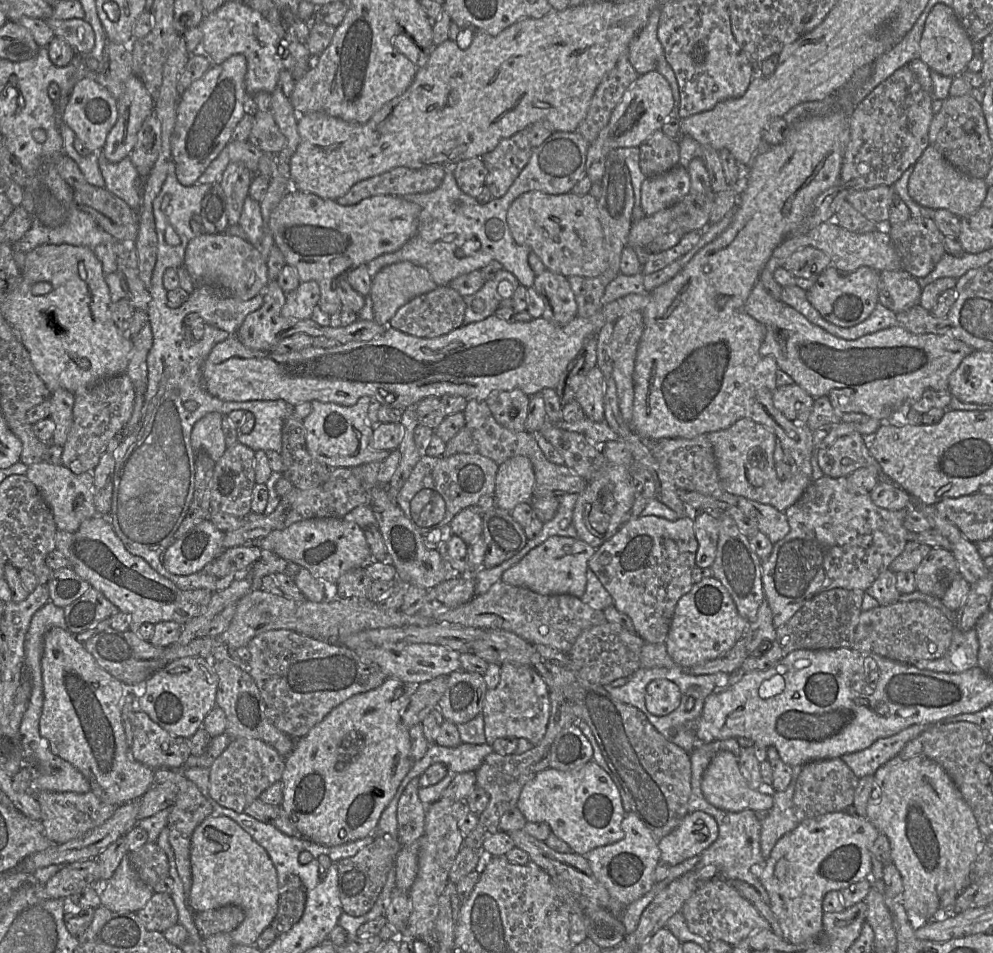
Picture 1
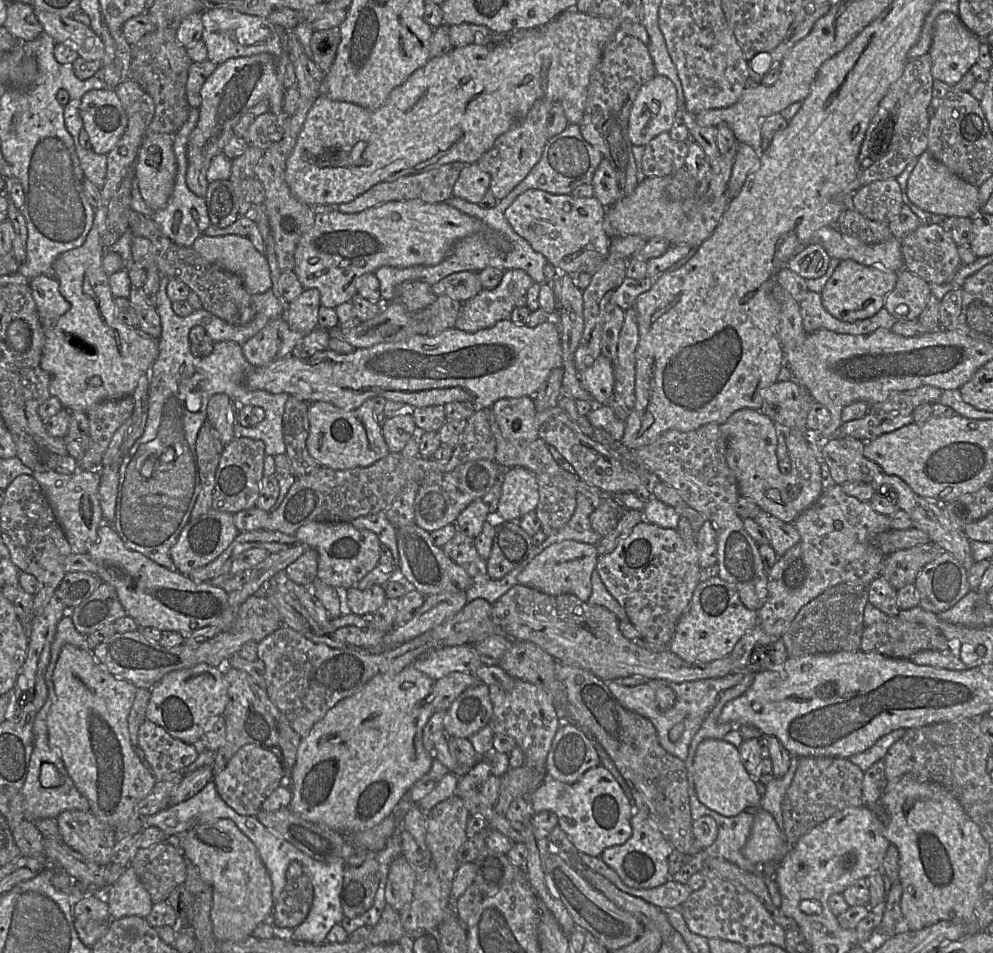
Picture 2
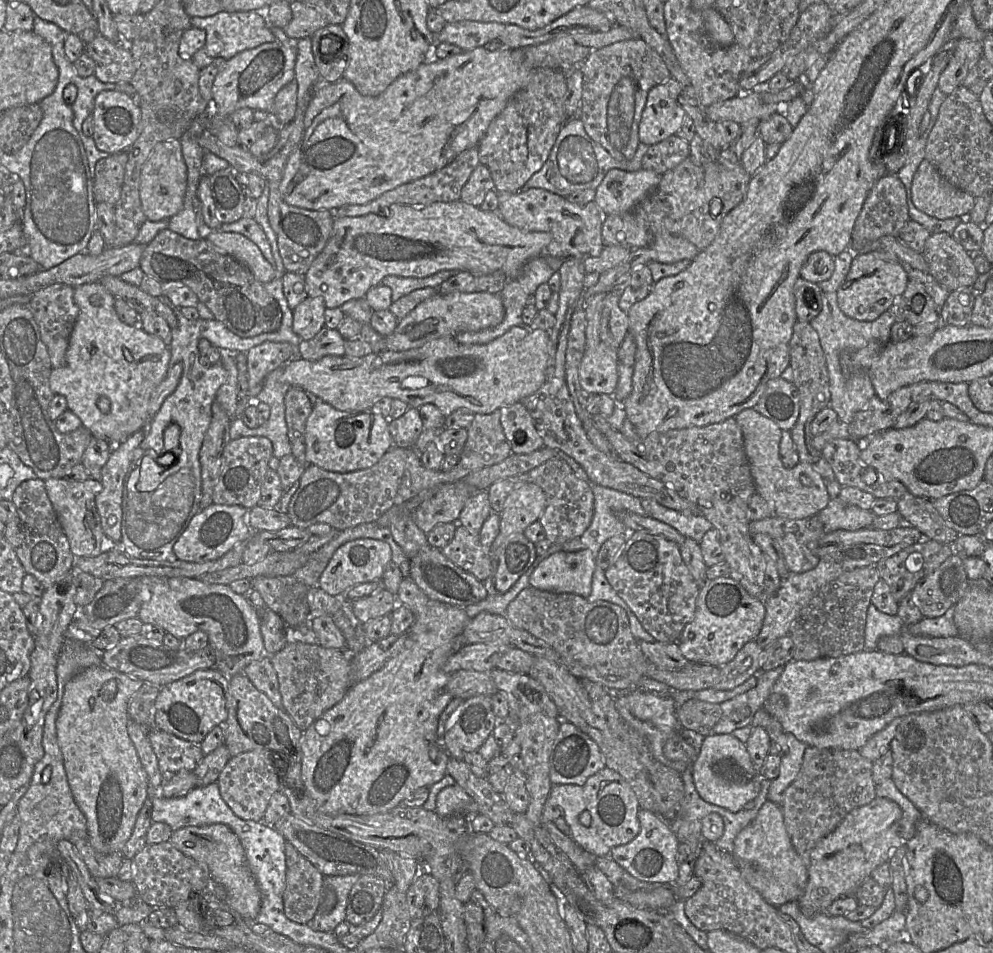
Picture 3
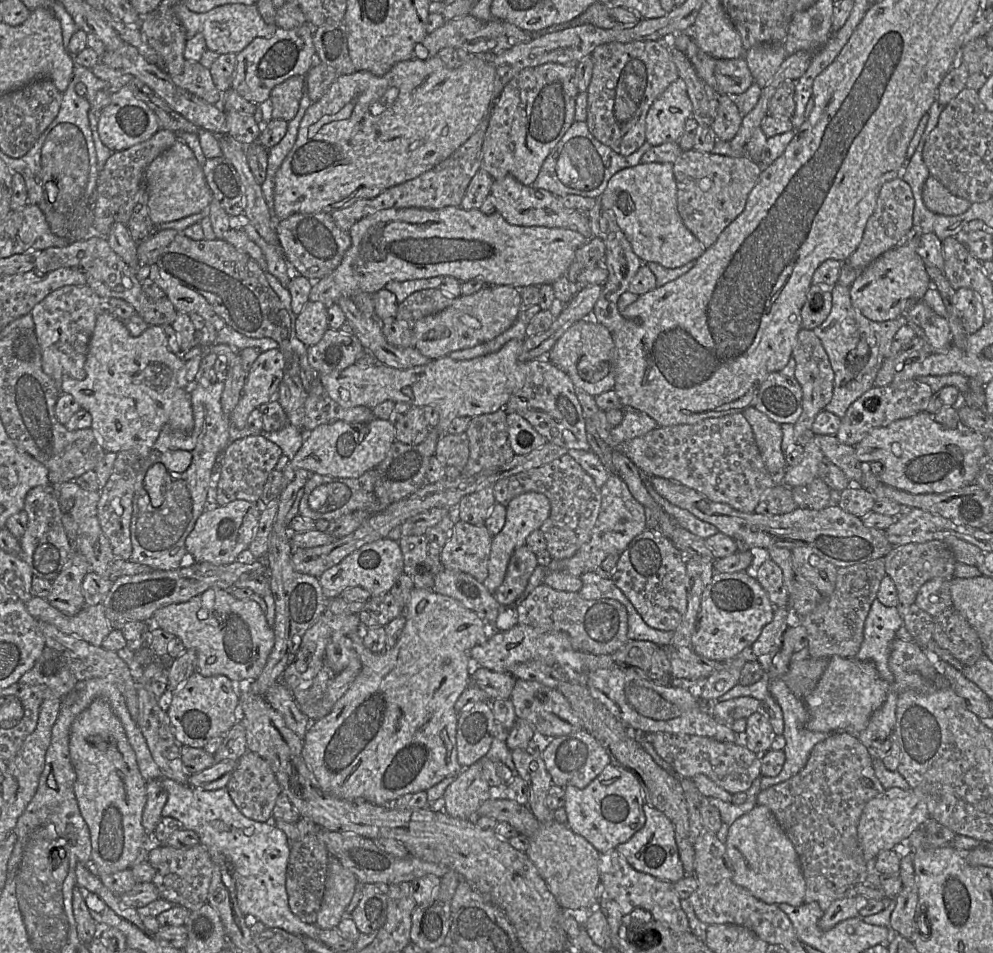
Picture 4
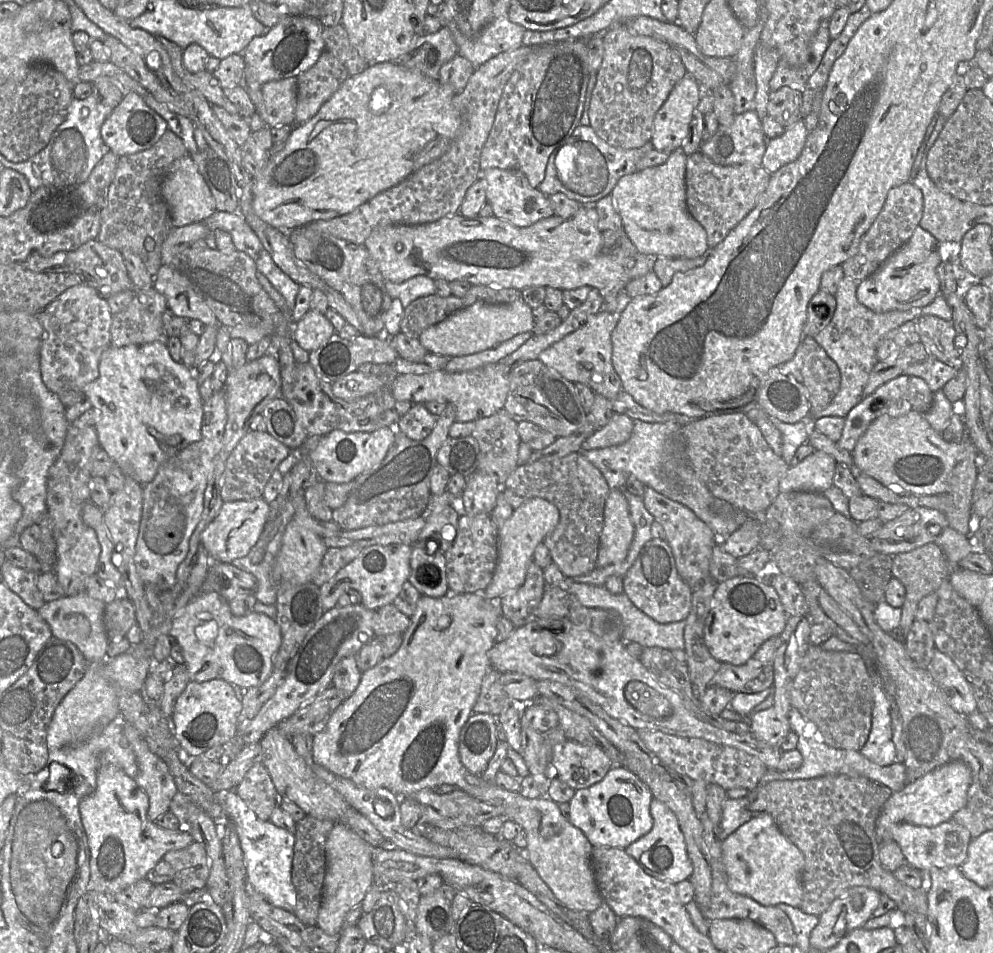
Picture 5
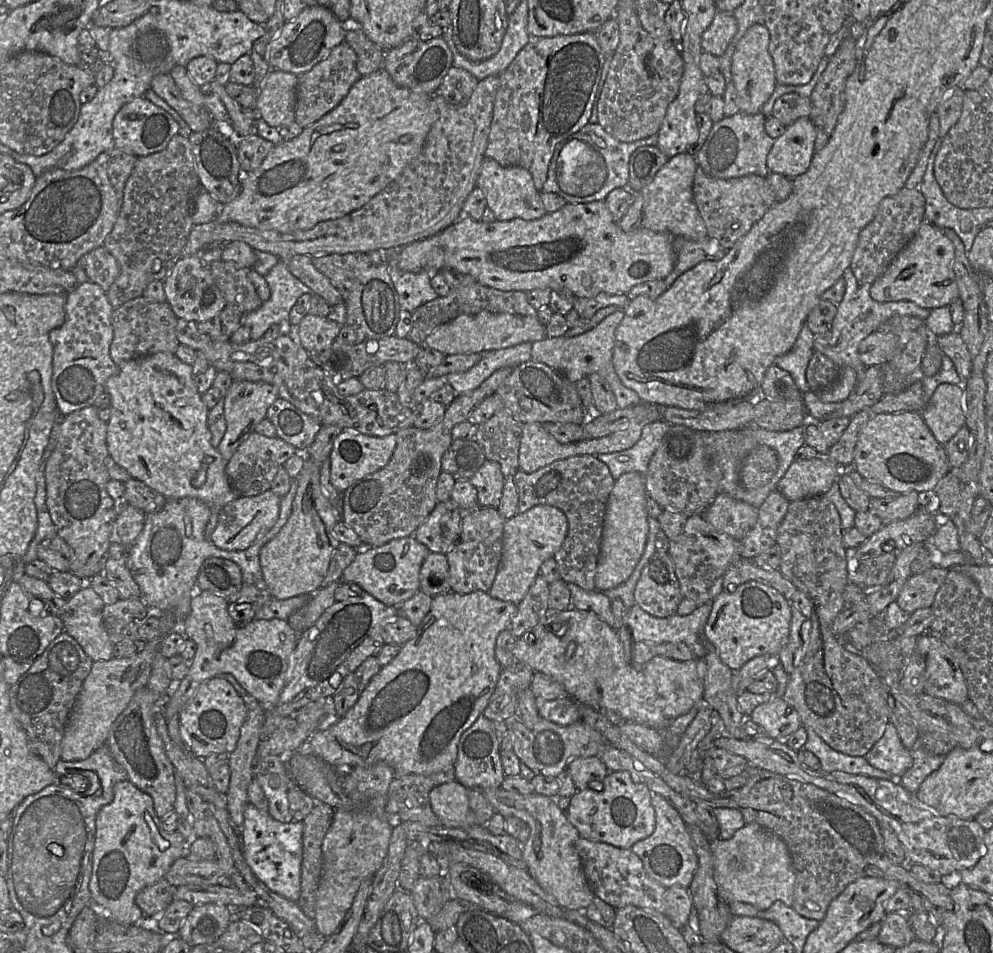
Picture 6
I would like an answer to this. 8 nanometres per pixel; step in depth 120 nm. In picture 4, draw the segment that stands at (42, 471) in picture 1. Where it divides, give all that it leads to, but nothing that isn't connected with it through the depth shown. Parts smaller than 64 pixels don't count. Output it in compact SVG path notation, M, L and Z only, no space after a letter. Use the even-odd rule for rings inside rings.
M68 481L59 484L53 484L58 500L68 500L73 498L75 503L70 511L63 512L62 522L66 530L68 538L72 544L72 548L82 554L90 564L91 571L102 576L104 568L109 567L115 555L109 539L101 529L98 519L98 501L100 499L100 491L88 491L83 489L75 481Z

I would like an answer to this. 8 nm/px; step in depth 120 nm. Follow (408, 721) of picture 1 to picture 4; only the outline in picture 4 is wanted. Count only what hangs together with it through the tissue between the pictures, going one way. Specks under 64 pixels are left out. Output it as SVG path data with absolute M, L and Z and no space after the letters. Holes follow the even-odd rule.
M470 658L469 664L470 684L476 685L483 690L488 701L495 699L509 699L516 678L510 673L498 673L480 667L477 662Z

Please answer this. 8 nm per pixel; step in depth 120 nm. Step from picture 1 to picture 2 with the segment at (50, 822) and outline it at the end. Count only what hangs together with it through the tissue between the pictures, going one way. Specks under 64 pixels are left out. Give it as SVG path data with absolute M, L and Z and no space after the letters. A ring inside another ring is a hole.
M66 810L56 821L68 846L101 867L112 863L117 829L99 820L90 810Z

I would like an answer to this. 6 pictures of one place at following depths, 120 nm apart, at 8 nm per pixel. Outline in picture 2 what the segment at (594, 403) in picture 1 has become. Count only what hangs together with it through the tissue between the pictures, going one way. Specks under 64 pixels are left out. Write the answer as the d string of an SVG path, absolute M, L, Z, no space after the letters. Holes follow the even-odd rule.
M600 354L590 367L579 373L579 381L596 405L609 404L615 385L614 364Z

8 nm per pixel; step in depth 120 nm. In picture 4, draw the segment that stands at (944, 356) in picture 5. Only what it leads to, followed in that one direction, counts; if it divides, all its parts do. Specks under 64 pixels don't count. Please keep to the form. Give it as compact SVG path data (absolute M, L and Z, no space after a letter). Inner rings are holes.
M924 300L910 302L903 316L915 336L924 339L934 351L943 351L953 344L948 320L938 315Z

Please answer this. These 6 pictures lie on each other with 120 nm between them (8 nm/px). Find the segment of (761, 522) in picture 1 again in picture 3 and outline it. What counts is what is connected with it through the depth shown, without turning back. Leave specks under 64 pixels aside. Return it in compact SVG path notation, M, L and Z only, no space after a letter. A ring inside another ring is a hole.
M789 533L775 540L778 541L787 567L791 572L803 573L818 565L820 558L801 543L794 534Z

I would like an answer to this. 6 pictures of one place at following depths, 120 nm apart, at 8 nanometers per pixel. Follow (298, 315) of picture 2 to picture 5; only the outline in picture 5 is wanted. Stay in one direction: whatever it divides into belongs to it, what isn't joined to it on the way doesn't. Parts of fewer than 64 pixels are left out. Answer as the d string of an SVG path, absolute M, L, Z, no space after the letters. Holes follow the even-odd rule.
M309 309L295 325L294 340L304 350L311 352L318 349L336 332L334 326L324 314Z

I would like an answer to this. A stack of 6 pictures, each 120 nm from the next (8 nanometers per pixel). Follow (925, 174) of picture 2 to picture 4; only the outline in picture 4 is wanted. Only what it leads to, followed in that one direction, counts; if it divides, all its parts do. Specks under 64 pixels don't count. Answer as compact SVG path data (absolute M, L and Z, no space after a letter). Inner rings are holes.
M932 175L924 184L922 199L931 212L945 216L963 214L972 204L970 201L951 193Z

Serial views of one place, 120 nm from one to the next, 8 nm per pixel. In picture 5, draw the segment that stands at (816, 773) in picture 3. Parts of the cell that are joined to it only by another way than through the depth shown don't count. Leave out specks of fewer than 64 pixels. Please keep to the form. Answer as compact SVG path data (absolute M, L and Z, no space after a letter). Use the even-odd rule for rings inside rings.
M844 774L826 775L812 779L775 780L765 784L760 784L754 790L749 792L750 803L748 809L751 811L752 816L759 815L762 812L769 813L773 817L781 832L803 853L804 868L801 876L802 899L799 906L800 910L806 914L816 915L819 917L828 909L833 900L839 897L844 891L854 886L865 886L892 899L896 903L896 909L903 913L914 912L926 916L928 911L927 891L921 888L914 889L901 883L894 877L893 872L886 871L883 868L880 861L880 844L876 838L876 822L884 803L892 793L893 791L882 783L872 781L865 777L850 777Z

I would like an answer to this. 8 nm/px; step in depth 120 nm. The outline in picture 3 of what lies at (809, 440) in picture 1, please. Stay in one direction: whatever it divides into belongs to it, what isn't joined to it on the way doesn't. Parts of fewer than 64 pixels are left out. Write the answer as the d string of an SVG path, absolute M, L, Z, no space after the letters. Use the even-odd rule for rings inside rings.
M754 407L742 410L734 418L743 433L744 450L756 493L773 506L774 516L787 519L810 518L828 505L831 498L825 479L810 464L800 461L792 468L784 467L779 454L782 430L773 420Z

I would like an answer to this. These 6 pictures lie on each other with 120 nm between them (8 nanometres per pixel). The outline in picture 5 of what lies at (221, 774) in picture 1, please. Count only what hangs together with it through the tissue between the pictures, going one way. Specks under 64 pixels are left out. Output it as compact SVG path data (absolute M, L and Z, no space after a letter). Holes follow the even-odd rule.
M256 762L236 787L236 793L263 821L270 820L272 811L280 805L281 795L262 762Z

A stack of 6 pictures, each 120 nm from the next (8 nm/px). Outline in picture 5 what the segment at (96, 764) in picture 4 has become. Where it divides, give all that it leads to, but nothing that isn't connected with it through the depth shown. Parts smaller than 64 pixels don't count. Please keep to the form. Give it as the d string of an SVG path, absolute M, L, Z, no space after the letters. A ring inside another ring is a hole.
M103 764L99 767L97 771L97 785L95 790L88 796L84 797L80 802L80 814L81 818L86 830L86 834L88 837L90 851L91 851L91 859L90 859L90 869L91 869L91 877L90 877L90 889L105 893L109 896L113 896L113 894L129 887L130 885L136 883L141 879L145 879L147 873L155 867L155 865L163 859L164 855L173 850L179 850L187 847L192 842L194 842L193 836L186 830L179 831L170 831L163 829L157 825L156 822L151 821L148 818L148 809L149 809L149 796L147 793L138 785L135 778L129 776L121 767L114 764Z

